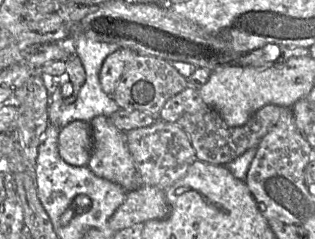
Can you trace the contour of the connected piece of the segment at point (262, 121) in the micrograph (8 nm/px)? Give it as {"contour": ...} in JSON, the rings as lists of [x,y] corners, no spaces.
{"contour":[[[187,87],[167,100],[157,118],[175,123],[186,131],[195,149],[197,160],[224,165],[248,149],[257,147],[261,139],[278,122],[282,111],[288,108],[276,104],[264,105],[244,125],[230,127],[215,109],[202,100],[196,89]]]}

